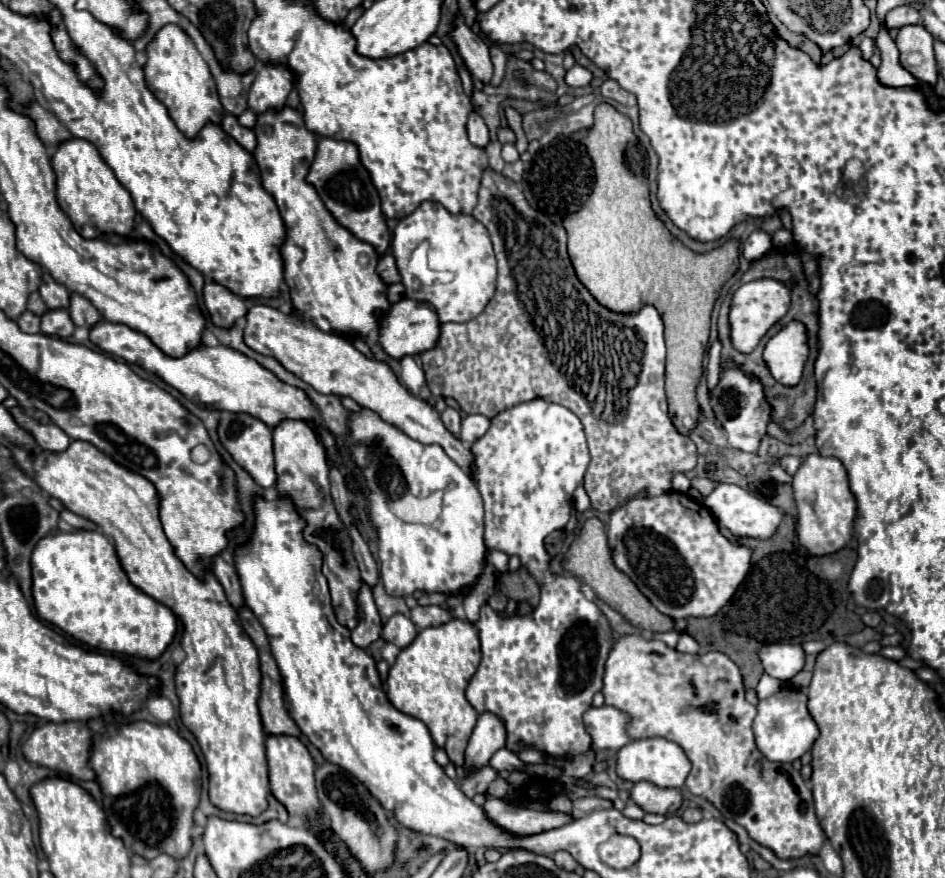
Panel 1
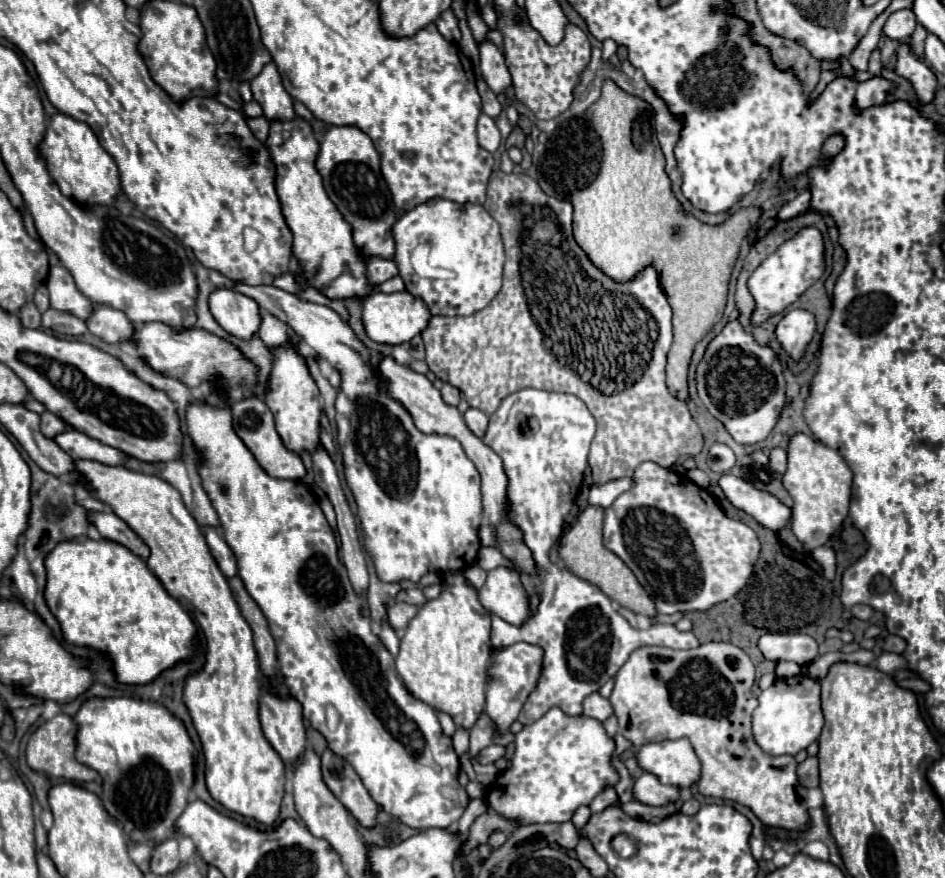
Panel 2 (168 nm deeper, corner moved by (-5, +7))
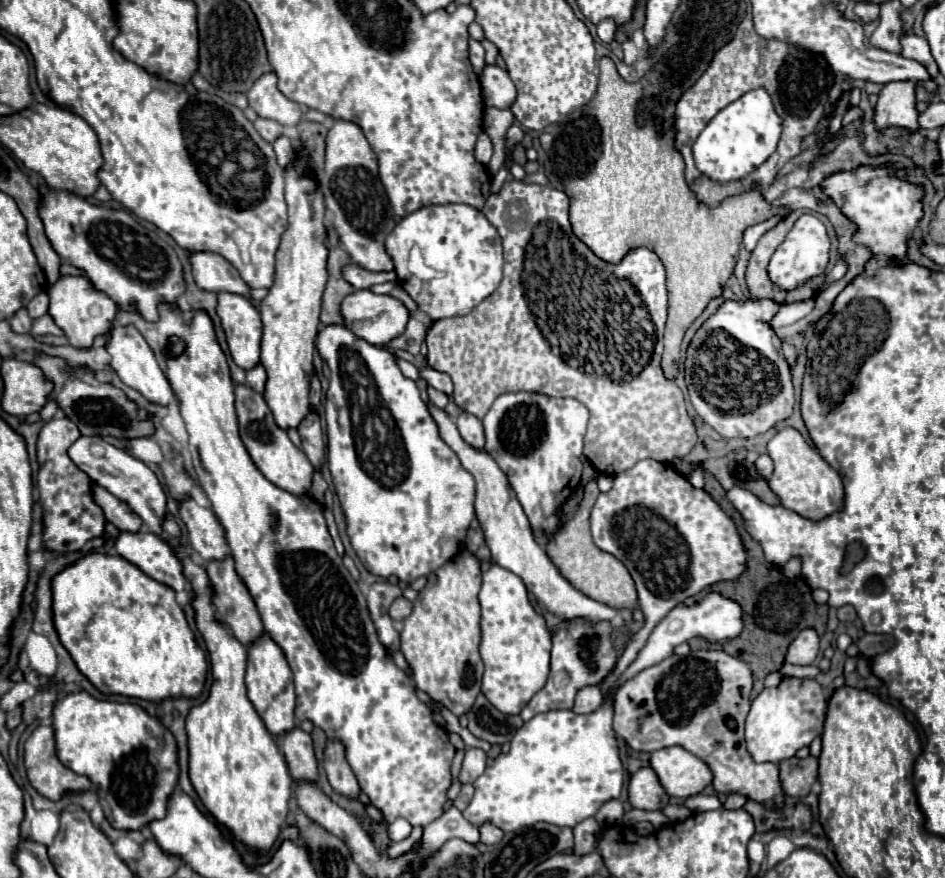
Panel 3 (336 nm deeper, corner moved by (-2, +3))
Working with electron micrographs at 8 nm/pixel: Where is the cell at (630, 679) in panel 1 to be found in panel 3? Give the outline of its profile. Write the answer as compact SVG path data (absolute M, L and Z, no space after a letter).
M692 651L688 657L672 655L658 665L640 671L626 681L614 695L614 731L634 751L658 751L664 747L680 745L692 755L700 757L714 773L714 789L718 793L742 793L766 807L780 807L784 791L778 779L776 763L754 763L744 741L744 719L750 711L752 671L750 667L726 655L724 651Z

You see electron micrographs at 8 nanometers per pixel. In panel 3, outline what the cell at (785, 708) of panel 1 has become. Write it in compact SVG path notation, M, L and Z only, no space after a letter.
M784 677L780 685L766 687L750 707L746 717L746 747L756 763L780 763L796 755L798 749L810 745L824 729L826 695L814 679Z

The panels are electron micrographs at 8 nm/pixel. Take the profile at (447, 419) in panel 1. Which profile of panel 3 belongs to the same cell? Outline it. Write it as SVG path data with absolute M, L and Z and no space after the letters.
M428 363L418 365L418 371L420 371L420 377L428 381L430 387L434 387L434 389L446 393L446 395L452 395L452 381L446 373L440 373L440 371L432 369Z

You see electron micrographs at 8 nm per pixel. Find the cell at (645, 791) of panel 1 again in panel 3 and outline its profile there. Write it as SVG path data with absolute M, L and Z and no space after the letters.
M642 767L632 775L628 785L628 801L632 807L646 811L662 809L668 803L668 795L652 767Z

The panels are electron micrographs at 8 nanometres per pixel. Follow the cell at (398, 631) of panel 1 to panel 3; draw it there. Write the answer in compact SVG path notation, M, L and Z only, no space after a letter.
M398 597L398 599L390 605L390 617L392 617L394 621L406 619L406 617L410 615L410 611L412 611L412 601L408 601L406 597Z

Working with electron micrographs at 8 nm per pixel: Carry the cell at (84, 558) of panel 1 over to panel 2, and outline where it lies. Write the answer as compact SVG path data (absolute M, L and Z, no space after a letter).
M71 539L61 541L47 555L47 605L57 617L67 643L85 645L111 655L115 663L115 675L119 683L145 685L153 681L163 669L173 667L177 661L185 661L193 655L193 639L197 627L191 615L163 589L161 581L149 571L145 561L131 553L121 543L109 539Z

